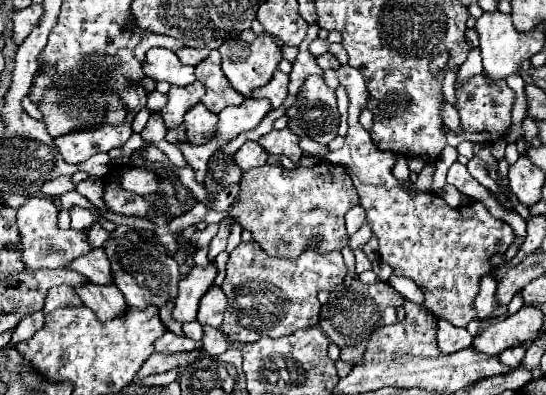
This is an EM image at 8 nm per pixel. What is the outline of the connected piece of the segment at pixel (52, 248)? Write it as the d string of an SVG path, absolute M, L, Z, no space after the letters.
M32 201L18 209L16 223L18 223L20 237L22 237L22 261L32 271L36 271L36 269L66 269L68 263L72 263L74 259L92 251L92 247L88 243L88 235L84 231L74 231L74 229L68 229L68 231L40 231L38 211L34 211Z

